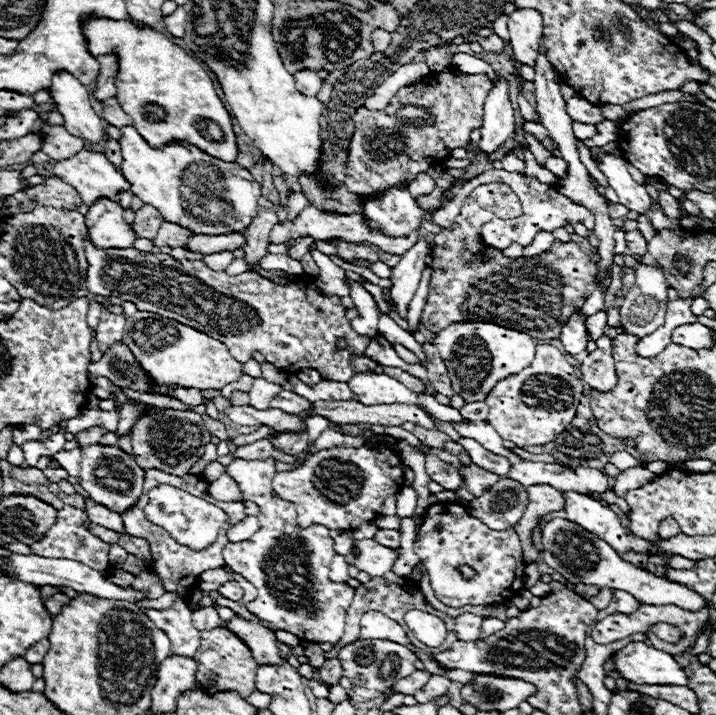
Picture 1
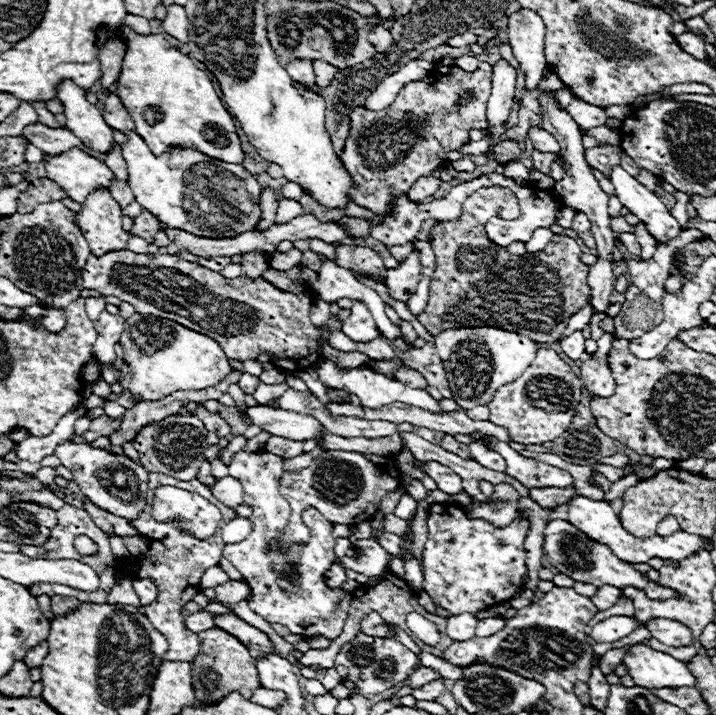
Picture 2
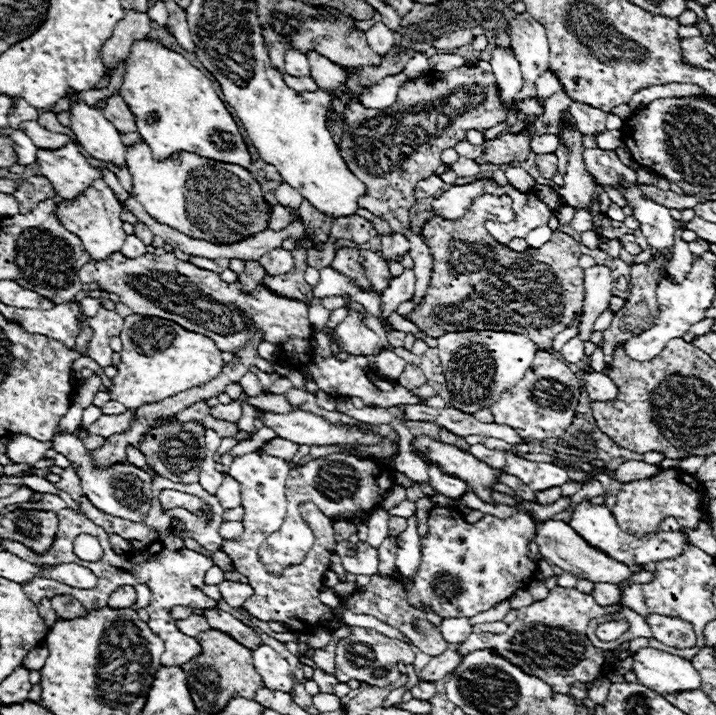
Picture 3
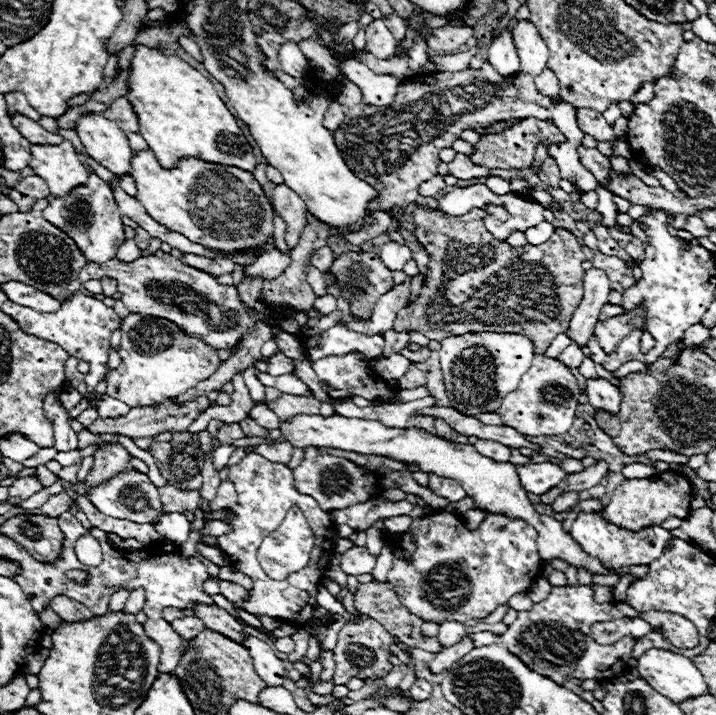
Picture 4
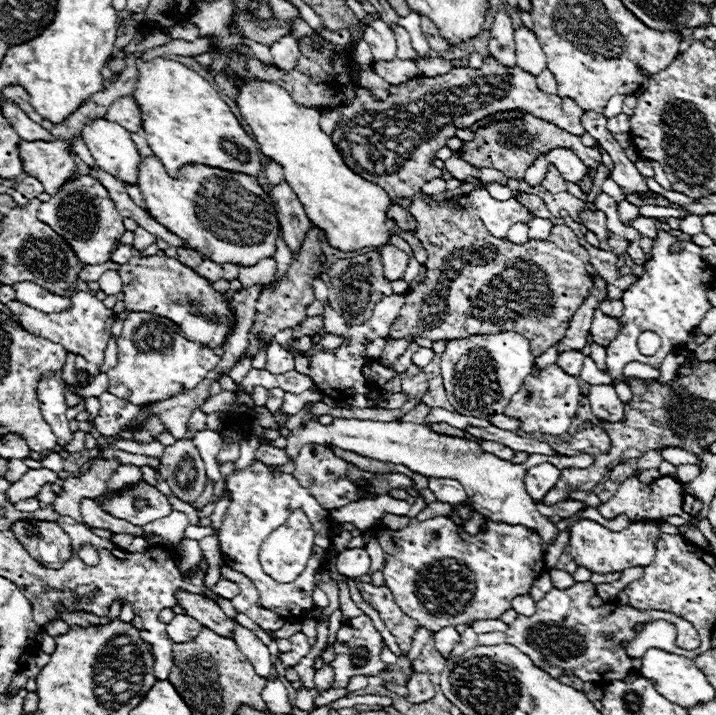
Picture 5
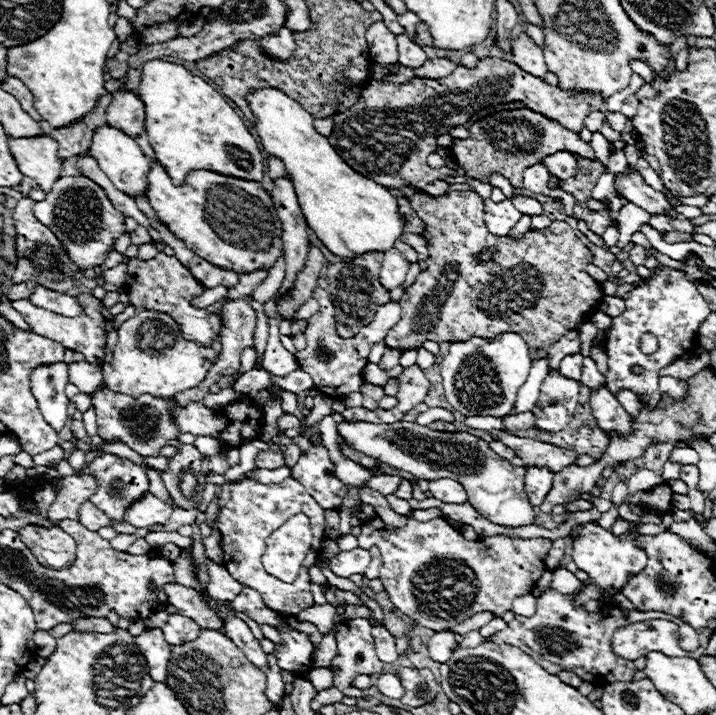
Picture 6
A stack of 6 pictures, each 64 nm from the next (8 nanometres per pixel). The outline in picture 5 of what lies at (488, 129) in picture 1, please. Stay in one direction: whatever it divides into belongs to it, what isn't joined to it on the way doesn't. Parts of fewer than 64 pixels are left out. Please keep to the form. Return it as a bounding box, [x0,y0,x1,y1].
[490,6,516,66]

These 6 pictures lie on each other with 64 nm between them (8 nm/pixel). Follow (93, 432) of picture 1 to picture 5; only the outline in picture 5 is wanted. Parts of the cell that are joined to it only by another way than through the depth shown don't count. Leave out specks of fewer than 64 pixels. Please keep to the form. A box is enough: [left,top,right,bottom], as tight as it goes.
[152,379,211,440]

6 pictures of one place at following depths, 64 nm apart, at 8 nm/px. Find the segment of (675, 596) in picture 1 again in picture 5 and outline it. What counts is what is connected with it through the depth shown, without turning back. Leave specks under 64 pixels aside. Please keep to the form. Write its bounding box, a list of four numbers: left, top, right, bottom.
[286,418,558,546]

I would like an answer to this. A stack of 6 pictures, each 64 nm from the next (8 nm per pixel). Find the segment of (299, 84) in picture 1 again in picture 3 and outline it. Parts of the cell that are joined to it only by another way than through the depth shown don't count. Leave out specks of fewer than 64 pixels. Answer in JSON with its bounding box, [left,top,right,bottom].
[284,48,310,76]

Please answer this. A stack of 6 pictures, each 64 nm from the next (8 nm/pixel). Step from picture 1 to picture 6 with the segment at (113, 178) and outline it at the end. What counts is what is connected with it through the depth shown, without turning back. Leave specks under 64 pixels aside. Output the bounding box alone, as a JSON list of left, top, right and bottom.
[8,136,62,192]

